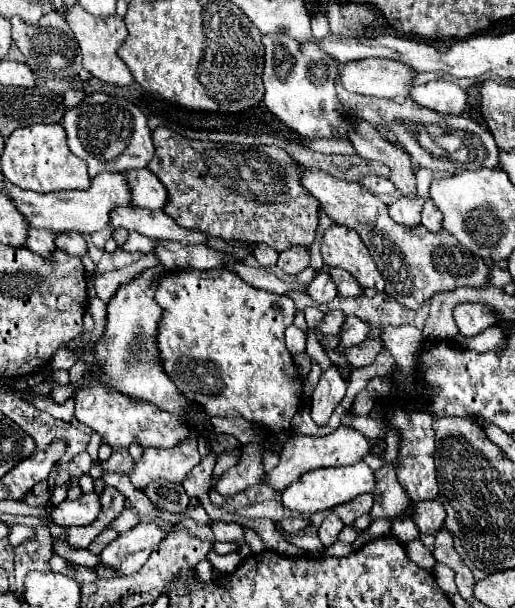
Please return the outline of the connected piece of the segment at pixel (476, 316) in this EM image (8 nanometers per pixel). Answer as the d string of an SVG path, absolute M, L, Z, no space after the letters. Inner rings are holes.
M461 303L453 309L453 317L463 337L473 337L497 323L495 313L483 303Z

